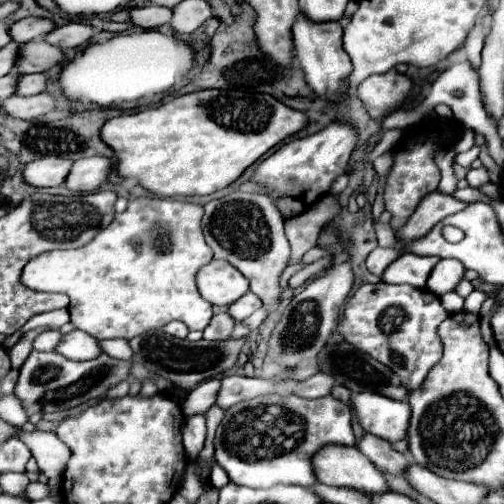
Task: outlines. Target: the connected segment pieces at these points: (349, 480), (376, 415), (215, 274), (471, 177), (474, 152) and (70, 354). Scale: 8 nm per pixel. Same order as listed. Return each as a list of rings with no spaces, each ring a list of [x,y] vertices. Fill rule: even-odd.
[[[327,445],[311,459],[317,481],[335,487],[353,487],[365,495],[387,491],[383,473],[357,449]]]
[[[361,391],[351,395],[349,407],[355,411],[365,433],[387,439],[389,443],[405,439],[411,417],[411,407],[407,401],[395,401],[383,395]]]
[[[213,259],[197,273],[197,287],[203,299],[217,307],[229,307],[249,291],[249,283],[227,261]]]
[[[481,167],[481,169],[469,169],[465,179],[469,181],[469,187],[479,187],[479,185],[489,181],[489,175],[487,175],[487,169]]]
[[[475,145],[475,147],[471,147],[471,149],[465,151],[465,153],[457,153],[455,159],[453,159],[453,163],[455,163],[455,165],[461,165],[461,167],[469,167],[477,157],[479,157],[479,147]]]
[[[71,331],[69,335],[63,335],[61,341],[57,343],[55,351],[65,355],[67,359],[75,359],[75,361],[95,359],[101,353],[97,339],[83,331]]]

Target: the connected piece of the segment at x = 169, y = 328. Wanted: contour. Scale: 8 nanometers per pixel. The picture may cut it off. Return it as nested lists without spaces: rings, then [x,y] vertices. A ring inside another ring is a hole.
[[[171,321],[171,323],[167,323],[167,325],[163,327],[163,331],[167,331],[169,335],[175,335],[175,337],[187,337],[187,333],[189,333],[187,325],[181,323],[181,321]]]

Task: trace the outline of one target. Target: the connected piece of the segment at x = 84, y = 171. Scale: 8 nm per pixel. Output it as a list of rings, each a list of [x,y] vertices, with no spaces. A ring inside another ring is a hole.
[[[91,157],[91,159],[79,159],[73,163],[65,187],[69,191],[95,191],[107,181],[107,173],[111,171],[111,159],[107,157]]]

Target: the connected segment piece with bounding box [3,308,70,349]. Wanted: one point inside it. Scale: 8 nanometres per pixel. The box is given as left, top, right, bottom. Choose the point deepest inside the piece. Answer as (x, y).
(55, 319)

